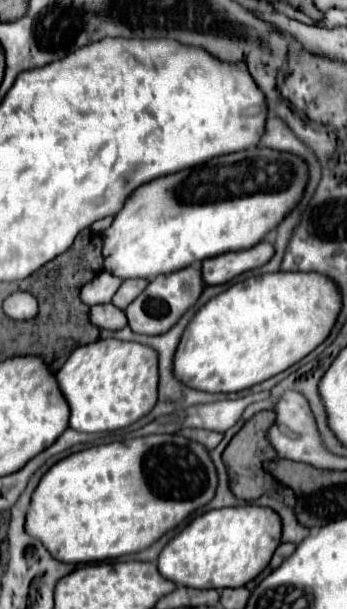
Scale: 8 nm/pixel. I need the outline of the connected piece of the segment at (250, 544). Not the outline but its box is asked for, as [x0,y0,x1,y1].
[158,506,282,588]

